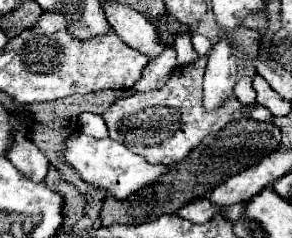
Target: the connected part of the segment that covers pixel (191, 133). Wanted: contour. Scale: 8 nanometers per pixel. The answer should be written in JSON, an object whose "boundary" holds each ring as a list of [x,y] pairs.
{"boundary":[[[200,57],[196,63],[176,67],[162,89],[118,99],[102,115],[108,125],[110,137],[126,145],[136,155],[146,157],[148,163],[174,165],[182,161],[208,133],[220,131],[234,119],[234,113],[240,113],[244,107],[234,95],[216,111],[206,111],[202,107],[202,79],[206,63],[208,57]]]}

